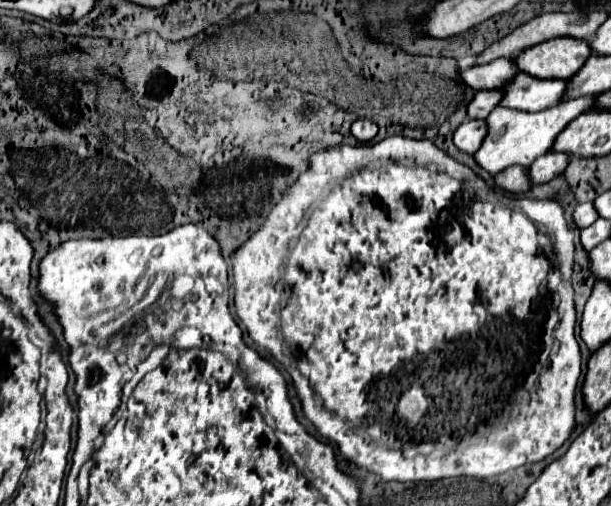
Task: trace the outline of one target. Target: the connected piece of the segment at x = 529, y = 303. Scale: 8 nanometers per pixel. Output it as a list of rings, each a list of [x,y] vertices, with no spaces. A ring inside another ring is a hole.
[[[393,135],[373,146],[342,144],[311,154],[307,158],[307,164],[309,170],[299,174],[295,184],[281,192],[279,202],[273,206],[265,222],[249,236],[247,242],[237,246],[231,254],[237,316],[245,324],[249,338],[259,348],[267,350],[271,358],[277,360],[293,378],[303,416],[317,428],[323,438],[327,438],[329,442],[337,442],[339,454],[349,466],[373,472],[383,482],[431,482],[455,476],[491,478],[507,470],[515,470],[527,462],[539,462],[553,454],[569,438],[575,426],[575,390],[581,374],[581,350],[575,340],[574,303],[569,304],[569,308],[565,308],[561,316],[557,308],[559,284],[563,278],[555,260],[555,246],[557,242],[569,242],[569,234],[574,236],[571,222],[567,222],[565,210],[561,210],[563,206],[557,200],[517,199],[502,192],[499,206],[485,196],[491,188],[481,176],[477,176],[477,192],[465,192],[464,180],[468,182],[473,170],[461,162],[455,162],[455,158],[445,156],[443,150],[439,150],[428,139],[415,140]],[[294,239],[297,240],[295,246],[289,248]],[[271,294],[279,294],[279,298],[273,300]],[[555,338],[560,342],[560,348],[553,354],[553,366],[543,372],[543,358],[549,356]],[[473,368],[487,368],[487,378],[483,380],[483,376],[473,374]],[[529,376],[537,376],[537,384],[527,386]]]

